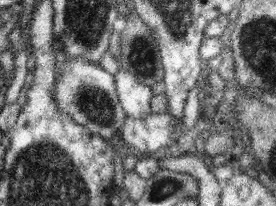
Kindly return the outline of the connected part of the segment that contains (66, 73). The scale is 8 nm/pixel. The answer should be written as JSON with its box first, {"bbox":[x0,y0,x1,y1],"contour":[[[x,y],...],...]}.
{"bbox":[54,58,127,139],"contour":[[[67,58],[64,64],[56,64],[56,90],[54,101],[60,113],[69,114],[76,124],[85,126],[90,132],[102,136],[104,139],[119,134],[127,114],[118,101],[115,76],[102,69],[98,64],[88,62],[83,58]]]}

